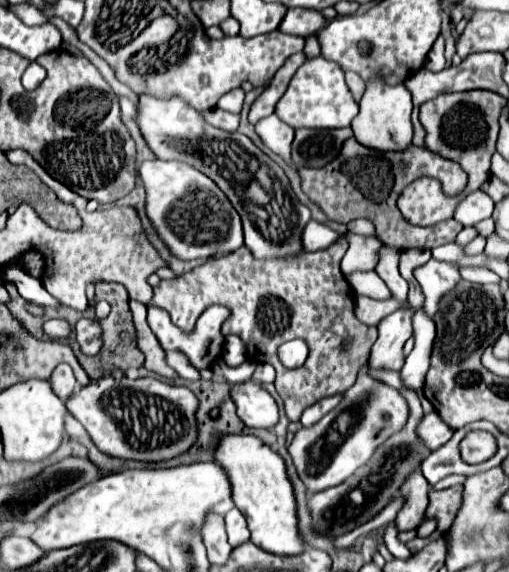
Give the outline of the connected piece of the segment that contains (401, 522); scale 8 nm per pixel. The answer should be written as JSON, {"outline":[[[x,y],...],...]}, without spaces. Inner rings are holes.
{"outline":[[[414,471],[406,479],[404,487],[400,489],[400,495],[406,495],[406,505],[396,517],[398,531],[410,531],[420,527],[420,523],[426,519],[428,491],[430,491],[430,483],[424,479],[422,471]]]}

